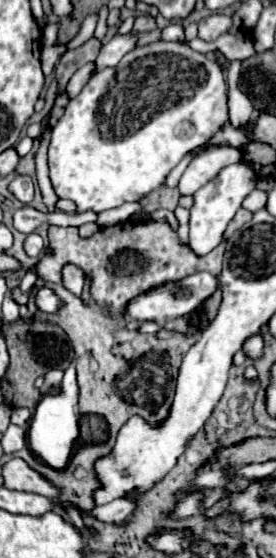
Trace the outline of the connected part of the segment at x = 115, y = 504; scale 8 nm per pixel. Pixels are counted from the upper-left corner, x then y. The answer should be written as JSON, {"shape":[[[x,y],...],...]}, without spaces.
{"shape":[[[117,498],[105,506],[99,506],[99,508],[93,508],[93,516],[103,520],[103,522],[121,522],[125,520],[131,512],[133,512],[135,504],[131,500],[125,500],[125,498]]]}

